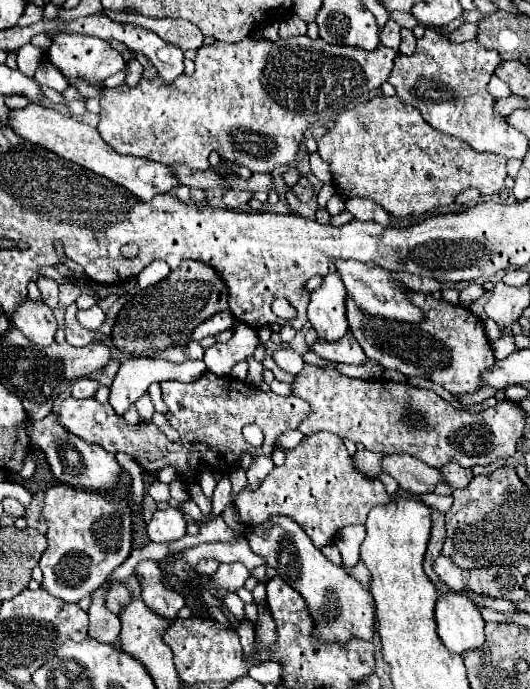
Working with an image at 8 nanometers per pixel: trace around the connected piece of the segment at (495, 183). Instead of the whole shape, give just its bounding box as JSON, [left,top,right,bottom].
[318,96,506,220]

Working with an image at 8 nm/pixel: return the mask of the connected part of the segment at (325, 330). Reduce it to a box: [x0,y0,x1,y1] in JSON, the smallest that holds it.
[308,274,348,342]

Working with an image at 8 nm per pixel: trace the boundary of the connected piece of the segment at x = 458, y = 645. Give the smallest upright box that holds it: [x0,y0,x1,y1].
[434,594,484,654]

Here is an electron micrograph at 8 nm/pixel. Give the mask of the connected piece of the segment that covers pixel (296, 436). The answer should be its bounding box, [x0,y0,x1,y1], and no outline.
[276,430,304,450]

